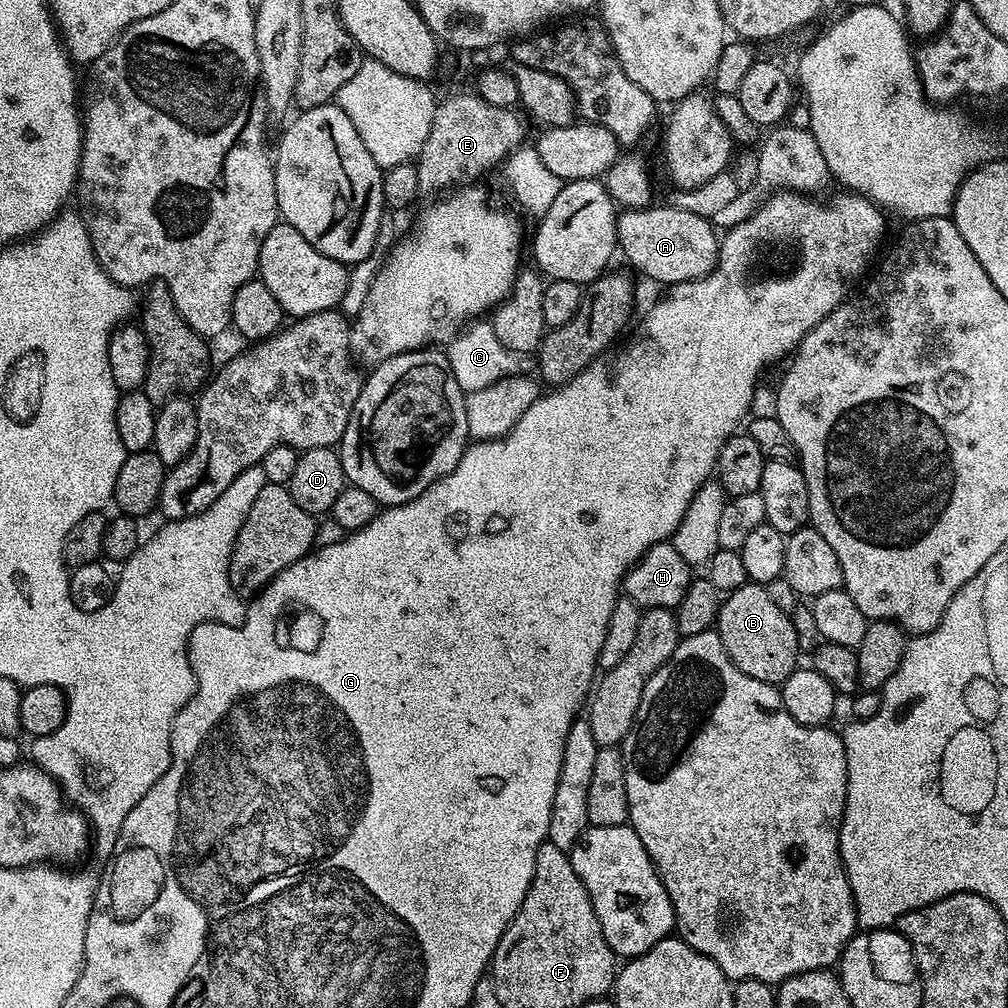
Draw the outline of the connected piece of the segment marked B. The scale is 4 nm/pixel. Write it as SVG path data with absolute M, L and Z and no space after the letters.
M749 582L727 593L721 599L714 630L720 635L730 662L734 662L742 674L758 678L758 682L779 686L798 667L796 659L801 659L802 653L791 615L774 606L774 601L766 595L762 584Z

